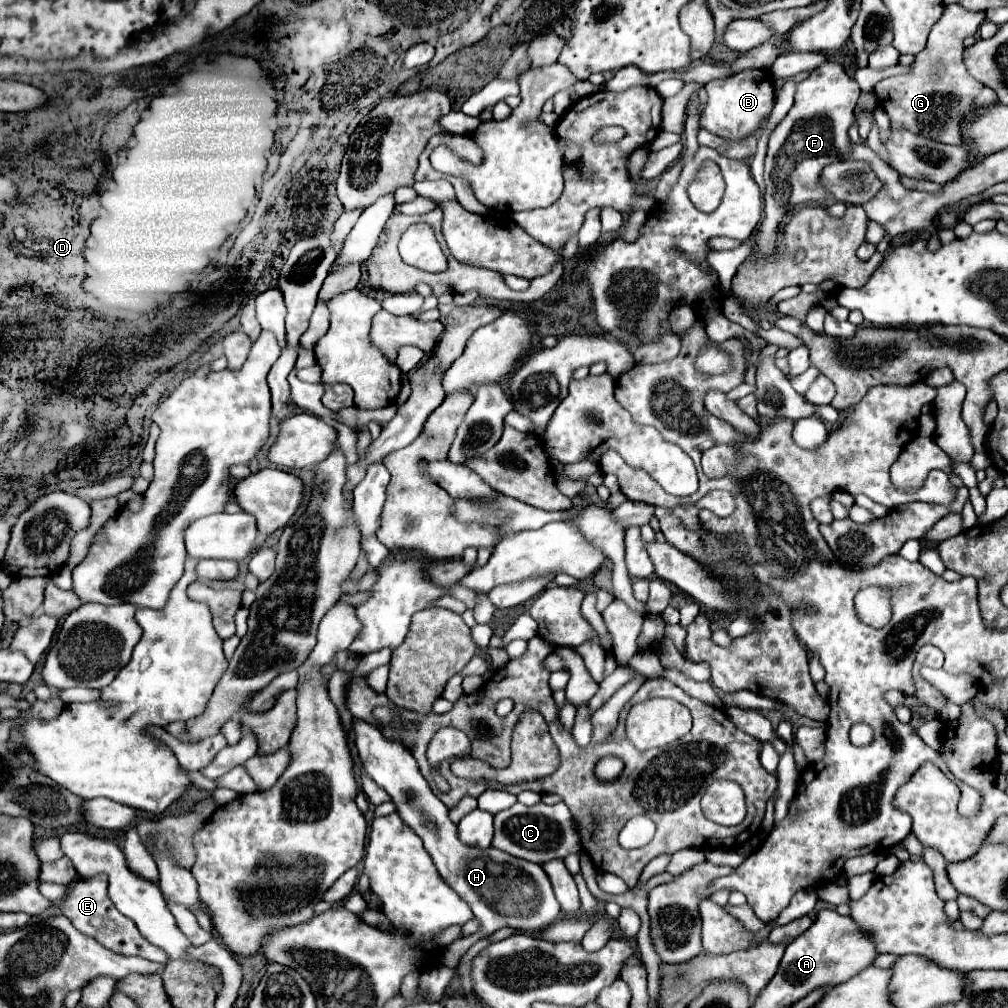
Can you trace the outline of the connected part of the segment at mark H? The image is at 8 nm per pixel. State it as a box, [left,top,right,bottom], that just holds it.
[351,720,559,968]

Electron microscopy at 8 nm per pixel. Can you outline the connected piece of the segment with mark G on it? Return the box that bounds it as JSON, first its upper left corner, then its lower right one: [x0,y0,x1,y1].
[875,4,997,144]

